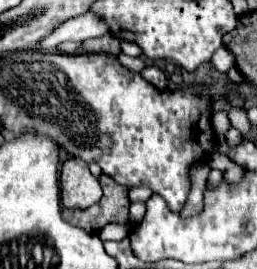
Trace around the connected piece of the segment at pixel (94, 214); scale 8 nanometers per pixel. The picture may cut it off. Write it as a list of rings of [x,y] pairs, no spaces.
[[[102,174],[102,178],[100,178],[100,184],[102,184],[102,190],[104,190],[100,202],[92,204],[92,206],[86,208],[86,210],[62,210],[62,218],[64,218],[66,222],[70,222],[70,224],[74,224],[74,226],[78,226],[78,228],[82,228],[82,230],[86,230],[88,234],[98,234],[98,232],[100,232],[106,224],[110,224],[110,222],[128,224],[128,206],[130,206],[130,202],[128,202],[128,188],[116,184],[110,176],[104,176],[104,174]]]

